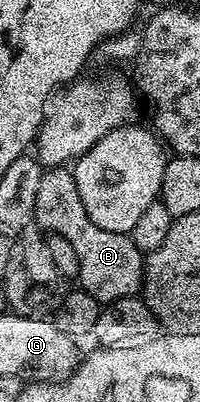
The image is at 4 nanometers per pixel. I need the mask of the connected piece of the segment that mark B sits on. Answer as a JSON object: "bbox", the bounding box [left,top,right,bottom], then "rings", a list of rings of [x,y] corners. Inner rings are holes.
{"bbox":[34,166,145,305],"rings":[[[68,166],[50,167],[44,172],[35,198],[34,219],[42,232],[63,237],[75,248],[79,256],[76,282],[80,290],[90,294],[101,305],[137,295],[142,290],[145,282],[143,252],[133,244],[129,235],[99,229],[99,225],[87,217],[83,197],[79,197],[75,177]]]}

